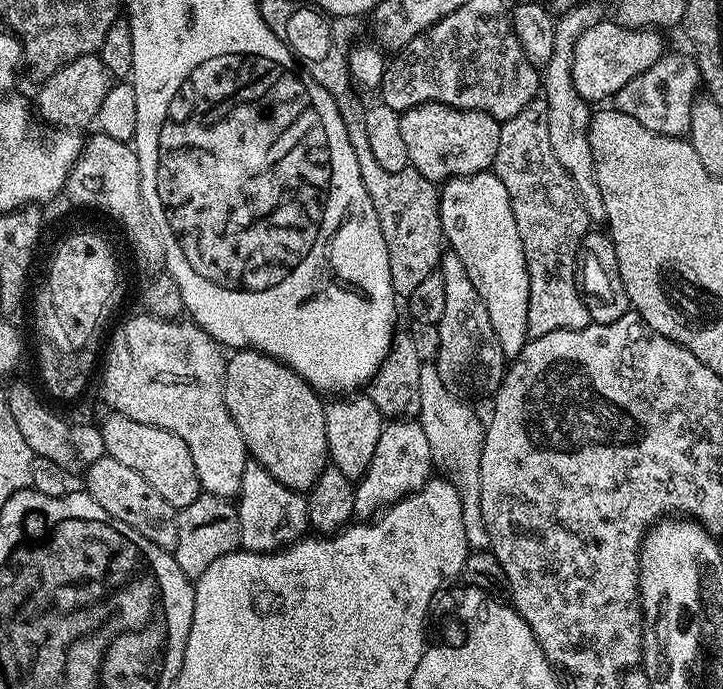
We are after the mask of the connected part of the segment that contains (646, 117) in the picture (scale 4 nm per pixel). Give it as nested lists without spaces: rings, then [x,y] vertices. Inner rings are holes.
[[[665,54],[650,70],[635,76],[614,97],[614,107],[622,110],[622,114],[630,114],[646,130],[654,130],[654,134],[683,137],[690,126],[692,105],[697,99],[696,87],[701,87],[700,70],[695,59],[684,56]]]

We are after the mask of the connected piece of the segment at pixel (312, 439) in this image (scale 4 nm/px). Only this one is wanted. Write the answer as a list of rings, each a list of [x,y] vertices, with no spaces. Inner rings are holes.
[[[246,347],[233,351],[227,357],[224,365],[224,397],[226,410],[230,410],[230,418],[234,418],[242,434],[249,457],[270,474],[274,474],[274,478],[278,478],[282,486],[295,492],[307,493],[314,486],[314,482],[318,482],[322,470],[330,464],[324,413],[326,404],[325,401],[320,401],[323,400],[321,393],[307,384],[297,372],[287,368],[281,360]]]

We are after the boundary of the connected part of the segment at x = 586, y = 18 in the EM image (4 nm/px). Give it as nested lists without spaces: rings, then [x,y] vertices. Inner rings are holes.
[[[579,2],[569,12],[556,20],[554,34],[554,54],[550,54],[550,62],[542,68],[542,98],[548,103],[550,114],[550,146],[554,150],[554,158],[562,162],[566,174],[574,182],[580,195],[582,206],[586,210],[589,221],[604,220],[606,206],[602,202],[602,190],[598,186],[598,174],[594,170],[594,154],[590,154],[590,134],[588,127],[592,121],[593,109],[589,101],[580,97],[574,90],[572,63],[574,62],[574,46],[578,38],[590,26],[605,19],[606,12],[600,4],[585,4]]]

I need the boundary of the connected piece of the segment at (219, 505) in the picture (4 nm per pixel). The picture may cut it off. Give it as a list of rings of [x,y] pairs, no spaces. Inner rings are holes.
[[[202,494],[190,506],[179,509],[176,514],[178,522],[178,542],[174,555],[182,574],[189,578],[198,578],[210,570],[213,562],[218,562],[226,554],[240,548],[240,531],[236,504],[232,500],[223,500],[217,496]]]

